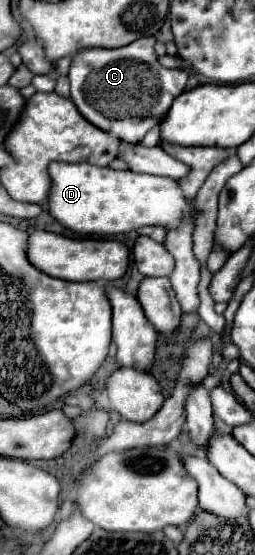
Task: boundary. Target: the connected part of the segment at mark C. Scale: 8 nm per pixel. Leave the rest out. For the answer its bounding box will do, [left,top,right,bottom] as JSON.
[71,37,187,143]

